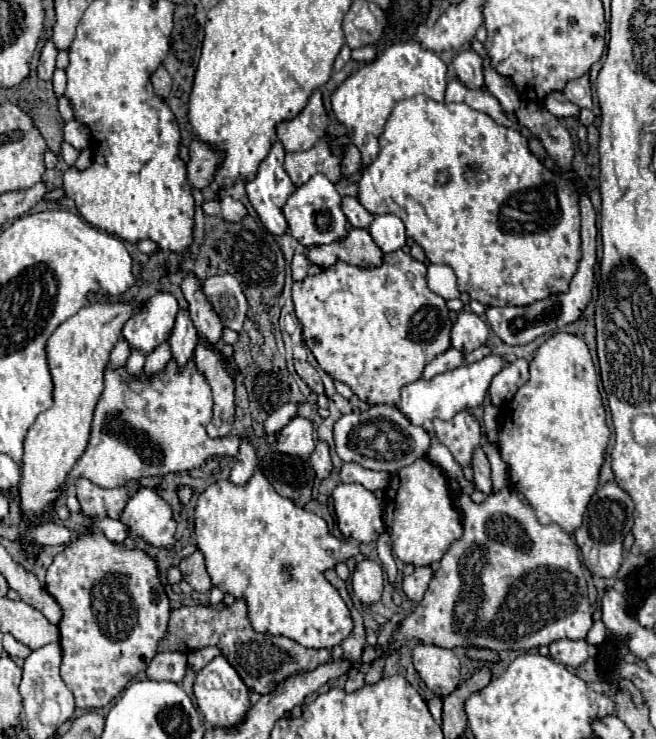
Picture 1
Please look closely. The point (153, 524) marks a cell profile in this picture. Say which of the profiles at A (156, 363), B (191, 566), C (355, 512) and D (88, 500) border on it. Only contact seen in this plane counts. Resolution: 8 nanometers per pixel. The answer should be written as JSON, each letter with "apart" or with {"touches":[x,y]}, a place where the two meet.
{"A":"apart","B":"apart","C":"apart","D":{"touches":[127,502]}}

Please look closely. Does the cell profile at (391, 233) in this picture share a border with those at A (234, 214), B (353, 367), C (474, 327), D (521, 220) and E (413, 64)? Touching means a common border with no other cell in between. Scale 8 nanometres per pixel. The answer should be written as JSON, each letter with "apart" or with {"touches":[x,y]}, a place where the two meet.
{"A":"apart","B":{"touches":[393,252]},"C":"apart","D":{"touches":[393,214]},"E":"apart"}

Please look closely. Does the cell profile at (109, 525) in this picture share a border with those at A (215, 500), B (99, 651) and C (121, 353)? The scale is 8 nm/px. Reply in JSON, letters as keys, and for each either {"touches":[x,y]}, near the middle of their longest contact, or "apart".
{"A":"apart","B":{"touches":[105,536]},"C":"apart"}

